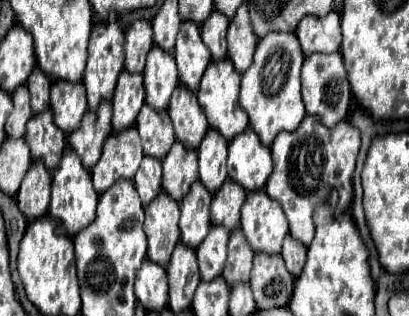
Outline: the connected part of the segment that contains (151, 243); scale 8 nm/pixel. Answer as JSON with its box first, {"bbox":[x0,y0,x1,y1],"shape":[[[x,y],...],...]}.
{"bbox":[144,192,180,266],"shape":[[[160,192],[146,206],[146,222],[144,232],[148,238],[148,258],[160,266],[168,266],[172,248],[180,240],[180,206],[172,196]]]}

